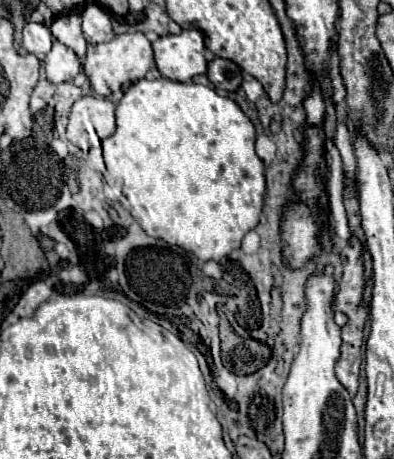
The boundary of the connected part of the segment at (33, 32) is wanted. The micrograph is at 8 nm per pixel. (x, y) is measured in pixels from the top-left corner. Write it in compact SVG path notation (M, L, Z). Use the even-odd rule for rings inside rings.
M28 22L24 26L24 38L22 38L22 46L36 56L46 56L52 44L52 34L44 24L38 22Z

